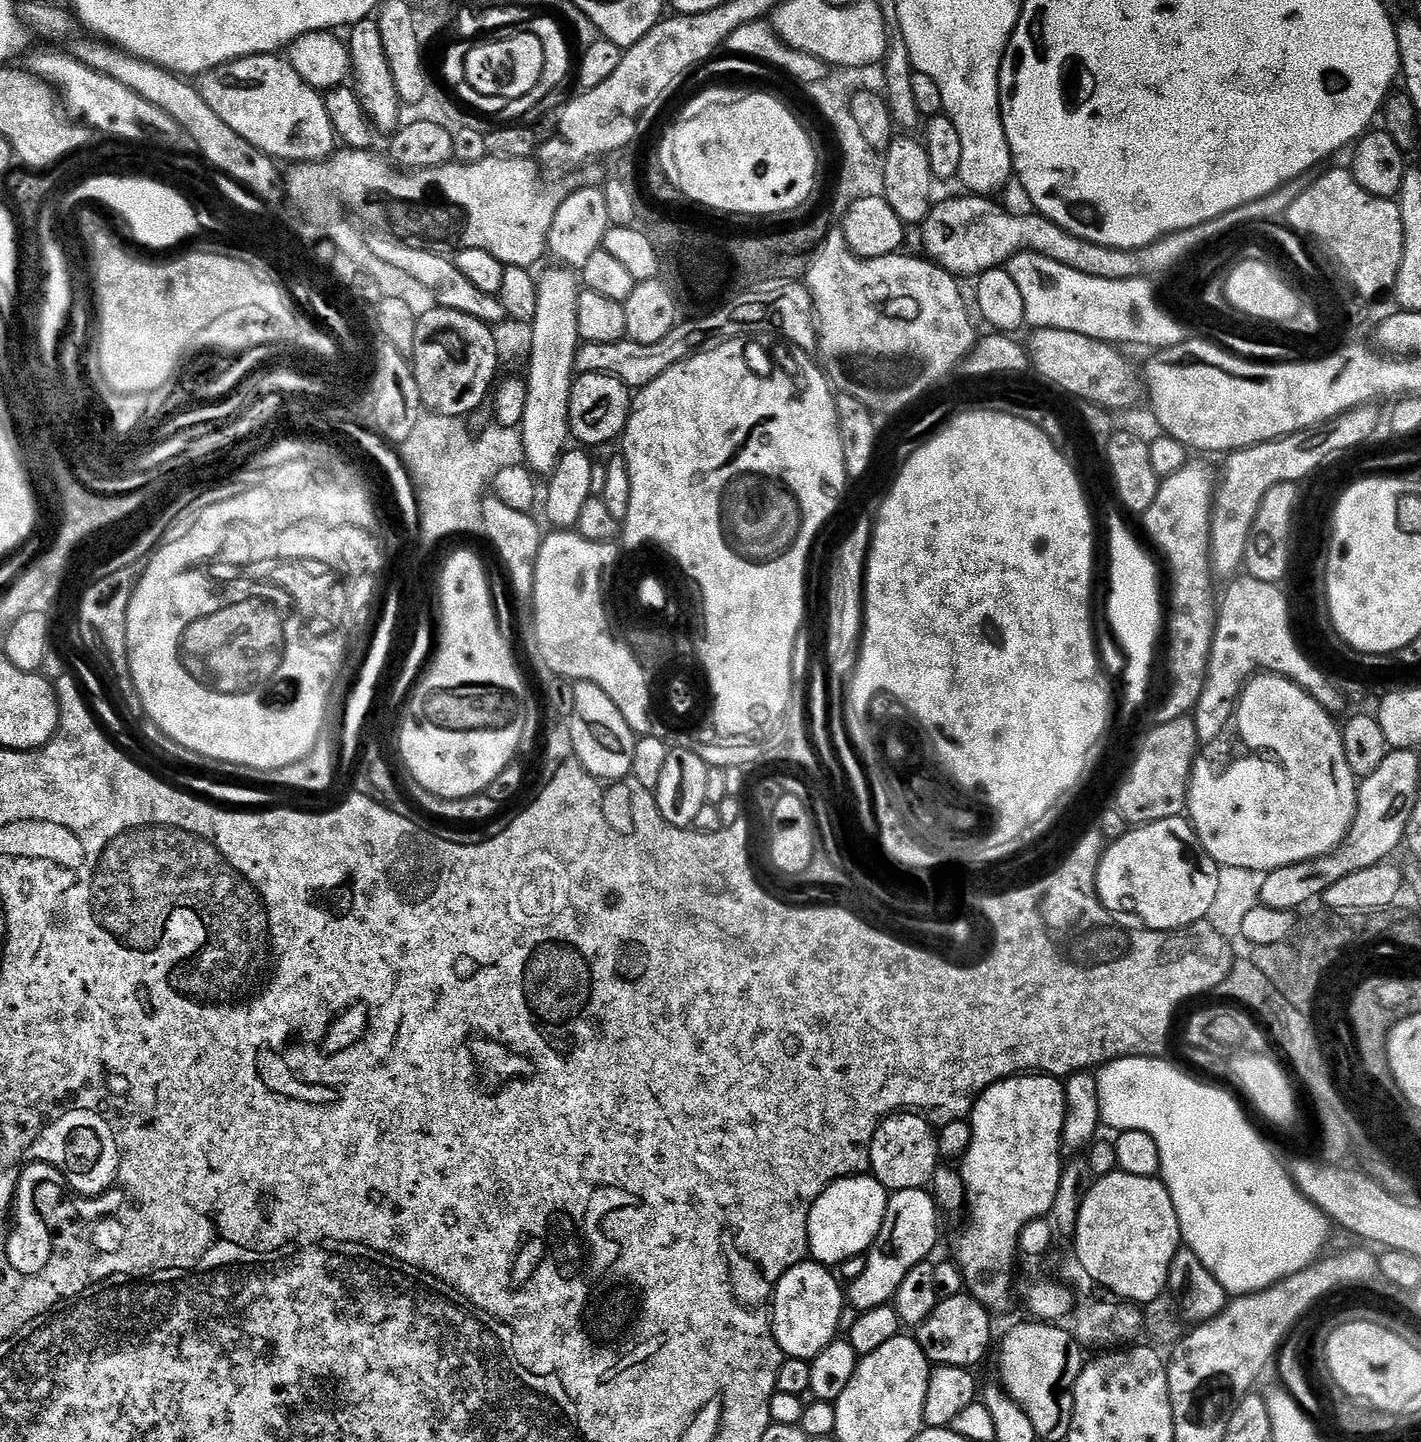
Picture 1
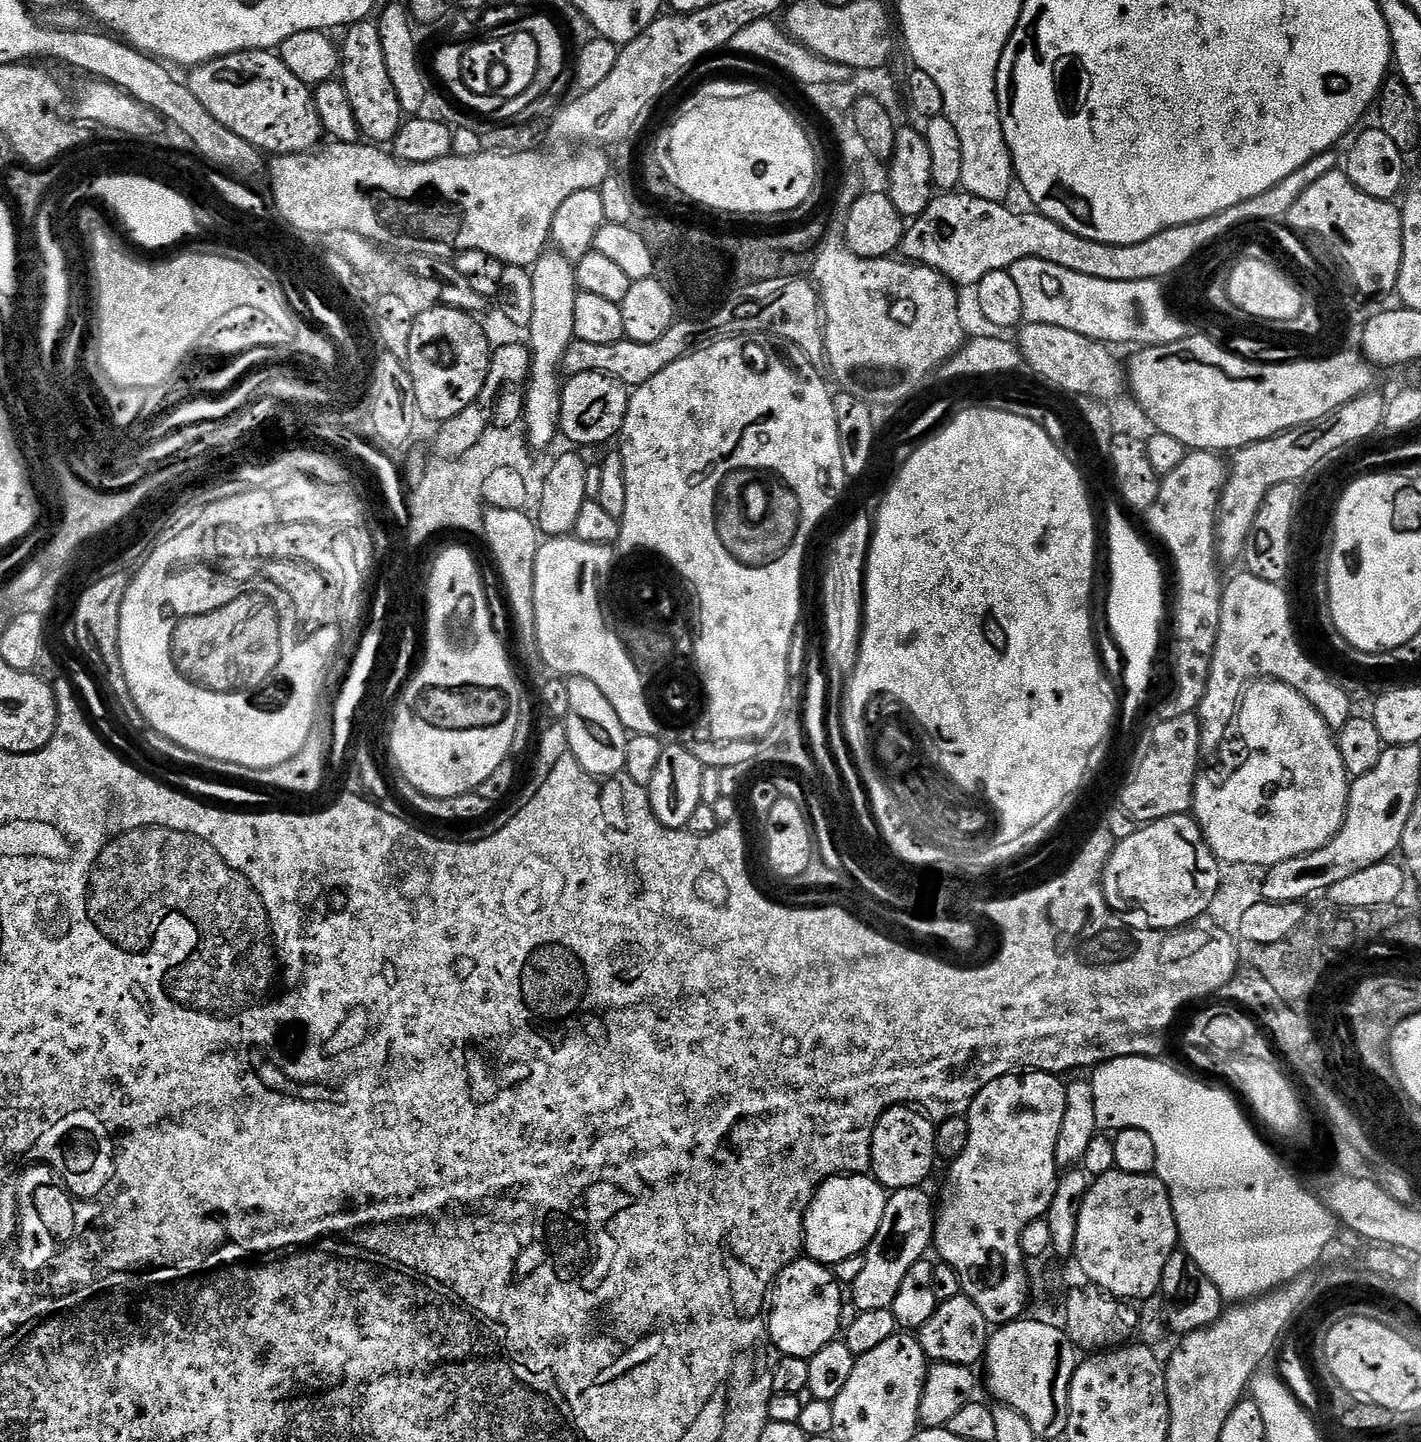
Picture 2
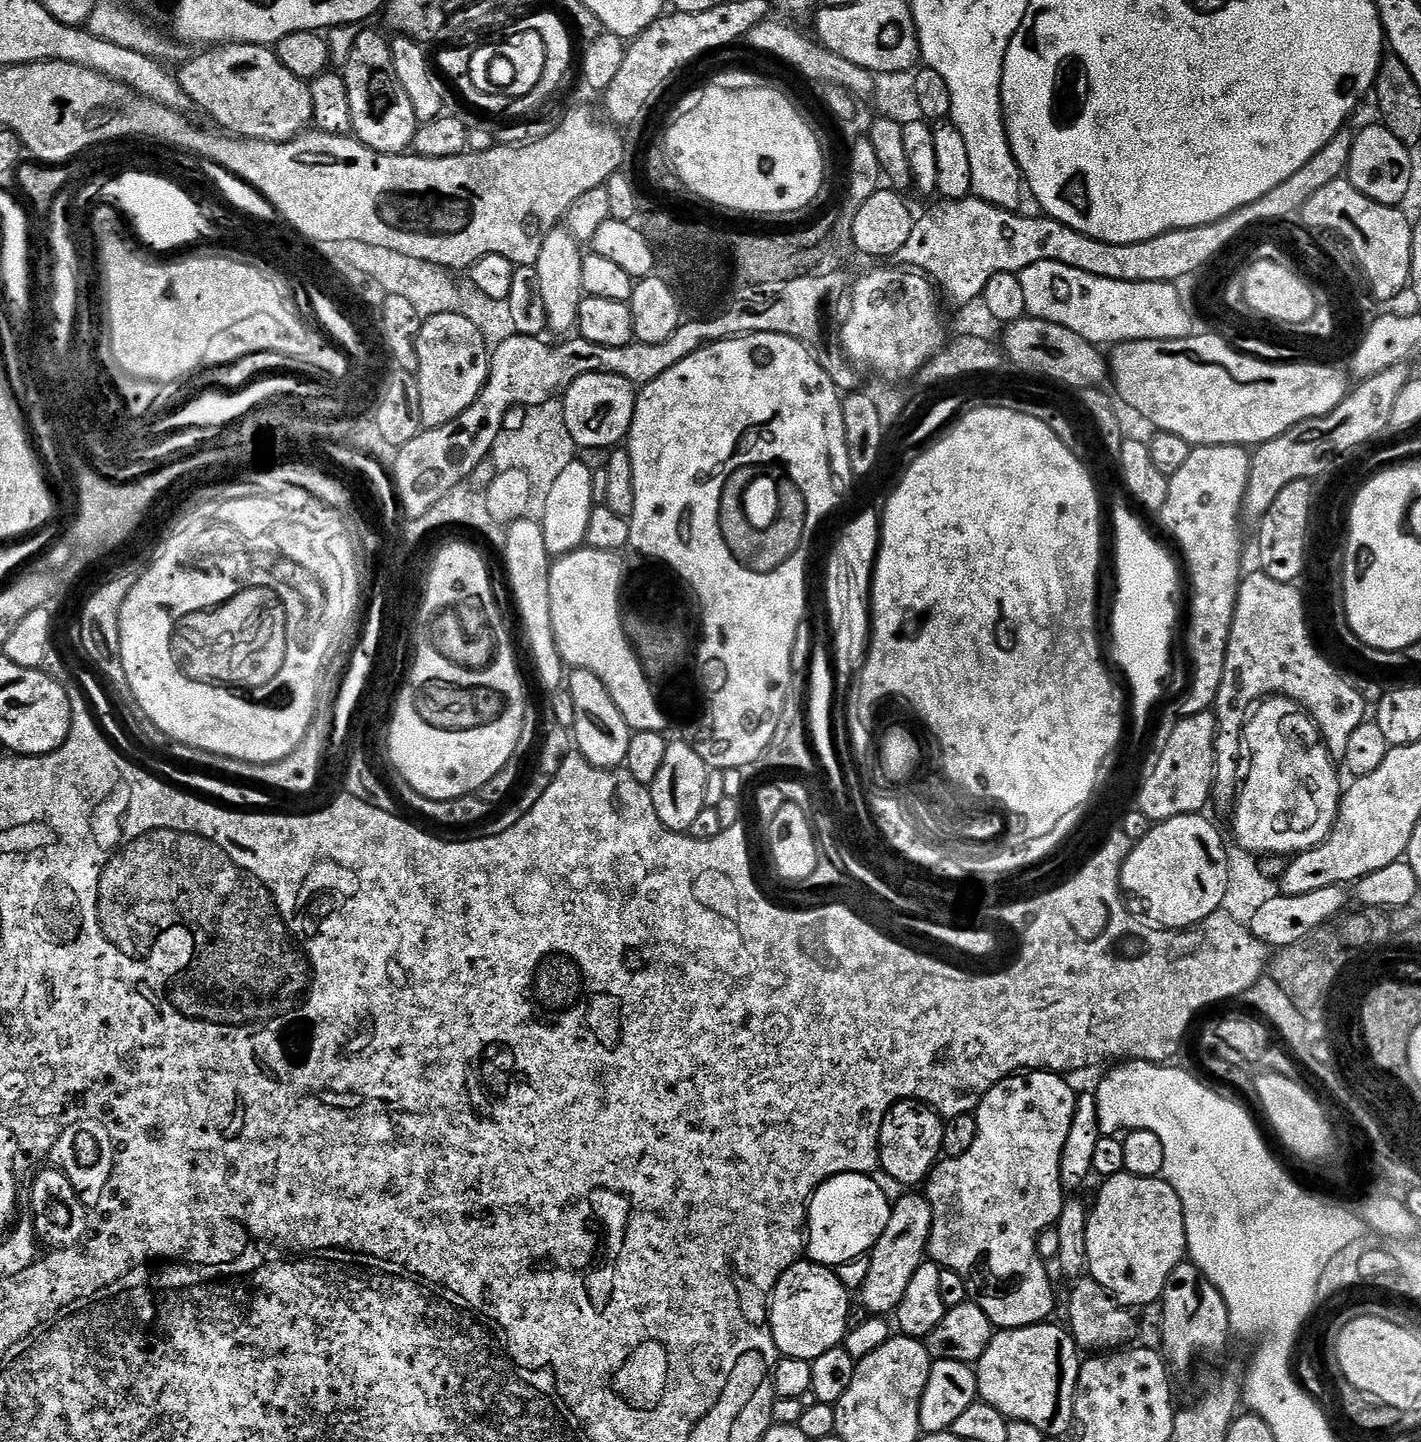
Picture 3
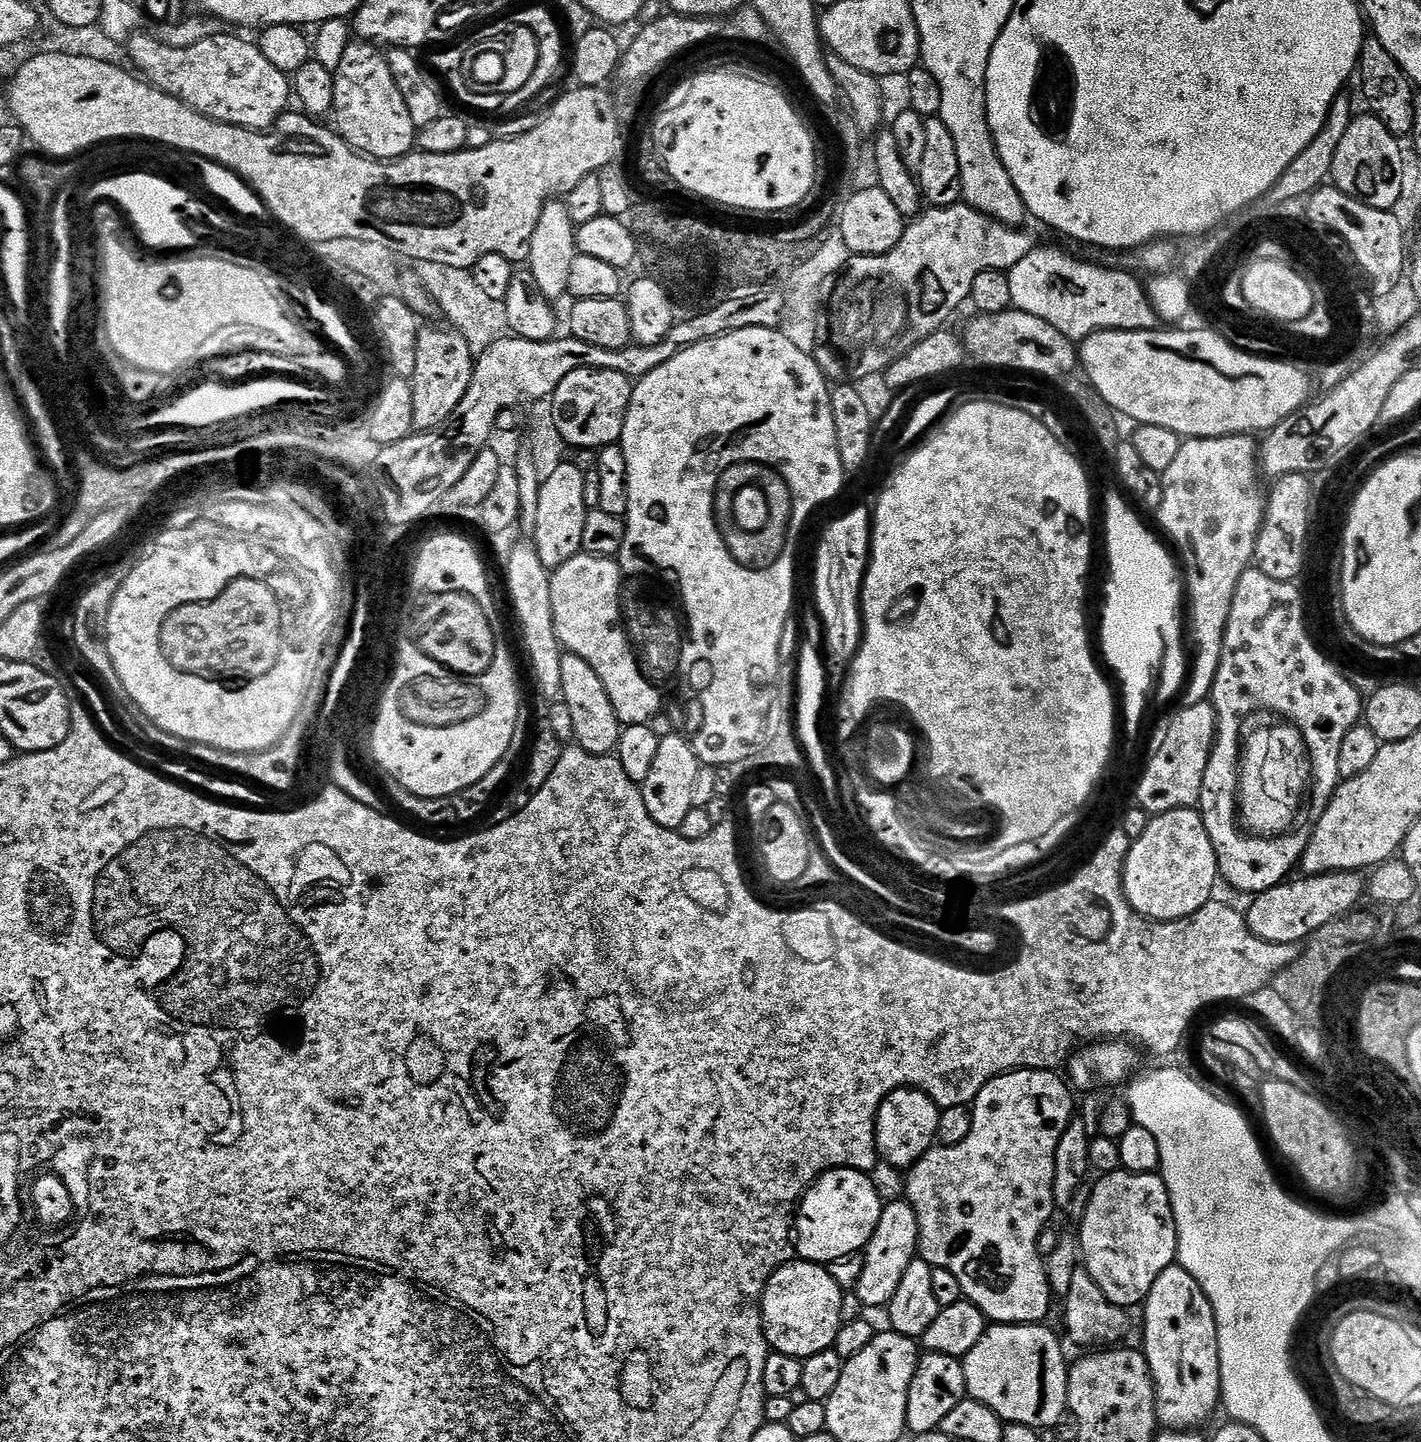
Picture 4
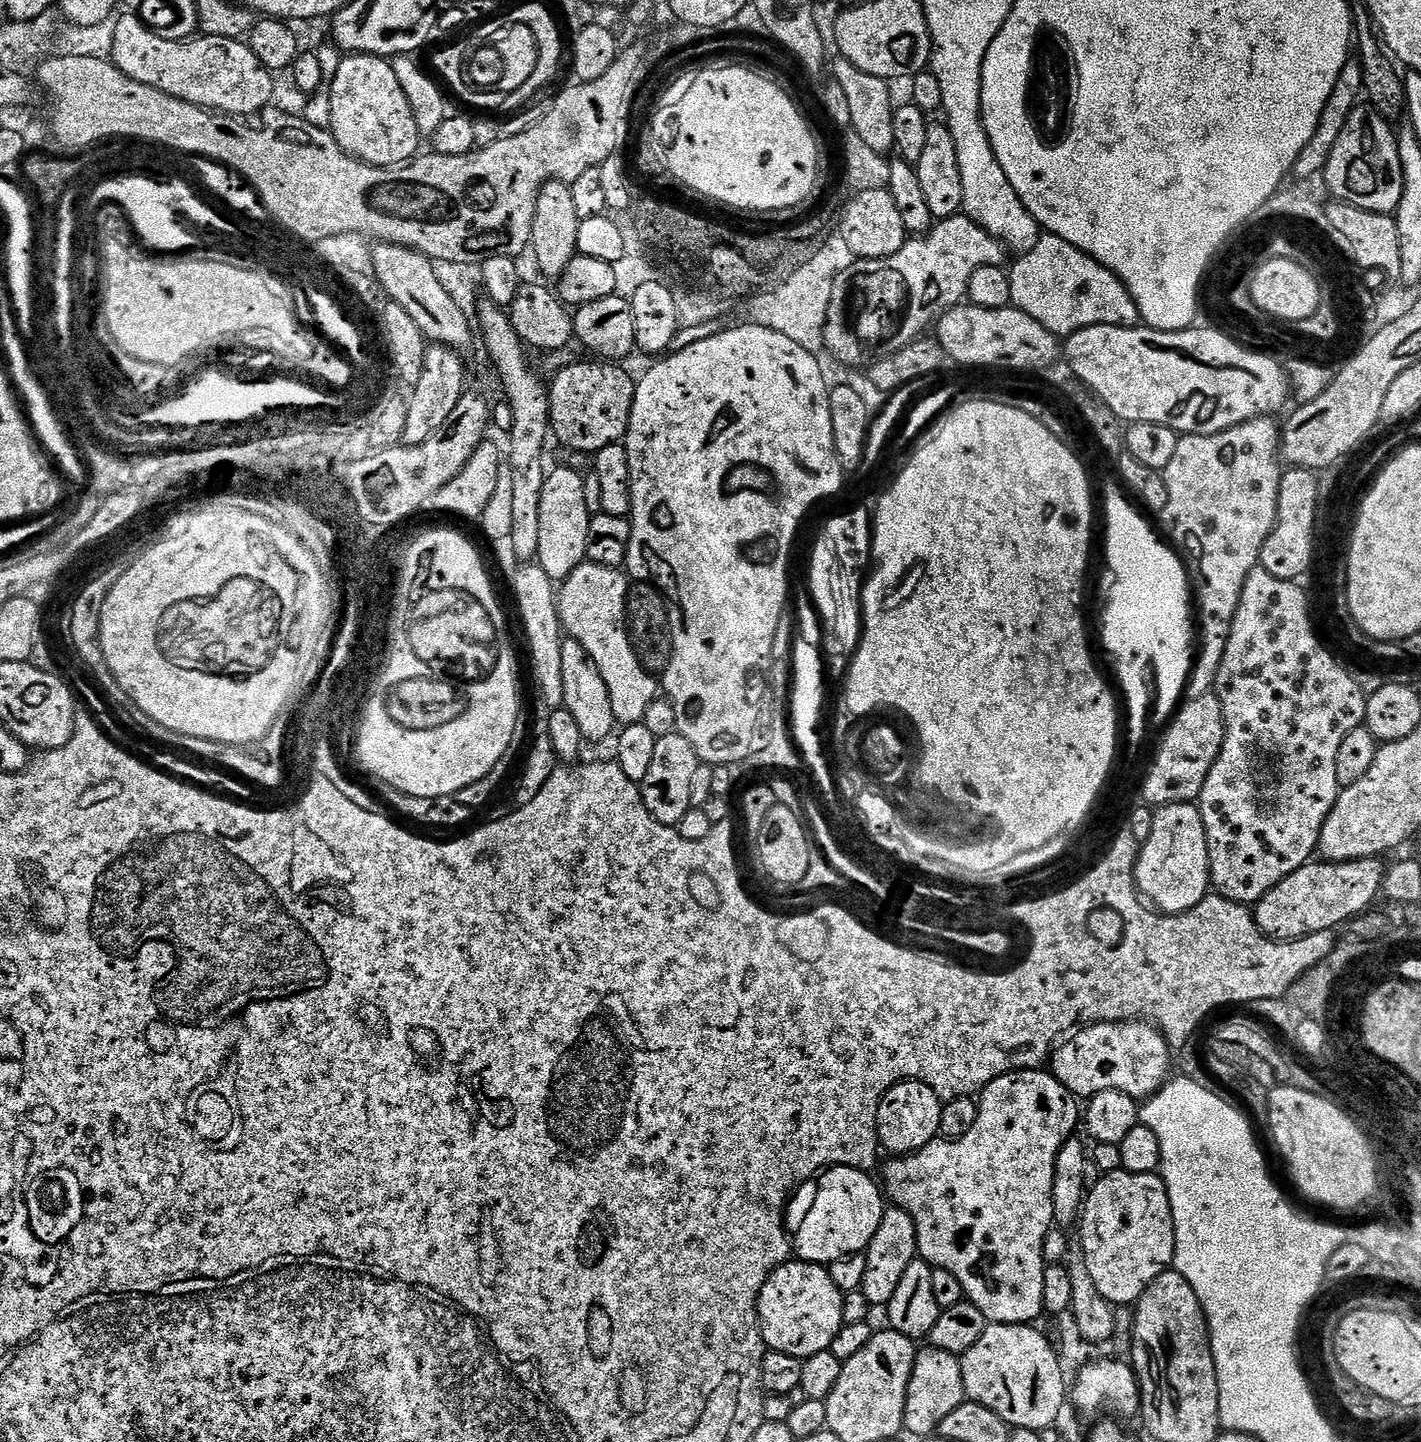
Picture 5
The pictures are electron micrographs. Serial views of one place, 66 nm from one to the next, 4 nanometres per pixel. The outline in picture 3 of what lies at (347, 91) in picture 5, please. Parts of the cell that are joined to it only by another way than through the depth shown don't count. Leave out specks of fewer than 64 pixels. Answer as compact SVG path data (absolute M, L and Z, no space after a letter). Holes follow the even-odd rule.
M361 29L342 65L342 75L350 108L351 135L375 152L391 156L407 153L418 123L410 100L395 77L389 41L374 30Z

